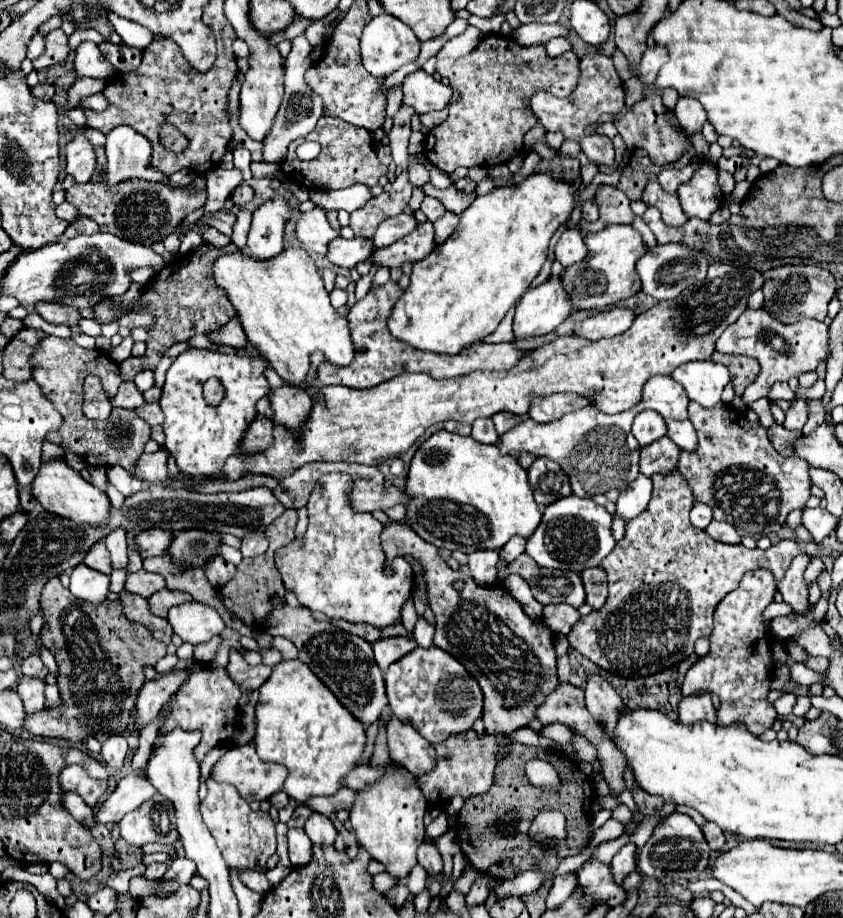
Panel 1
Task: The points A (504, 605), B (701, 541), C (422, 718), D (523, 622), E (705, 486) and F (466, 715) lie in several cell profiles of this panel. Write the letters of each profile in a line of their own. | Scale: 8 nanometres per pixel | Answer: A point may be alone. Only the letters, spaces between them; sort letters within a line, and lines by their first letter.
A D
B
C F
E

